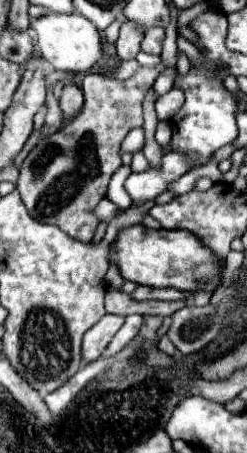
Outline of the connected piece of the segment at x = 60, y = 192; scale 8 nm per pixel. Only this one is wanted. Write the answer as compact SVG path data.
M164 64L156 68L142 66L130 80L116 80L104 74L88 74L84 78L82 112L58 132L44 136L20 168L18 190L34 220L62 228L78 242L92 240L98 220L90 212L106 196L110 176L122 166L120 144L124 136L132 128L143 126L142 100L162 70Z

